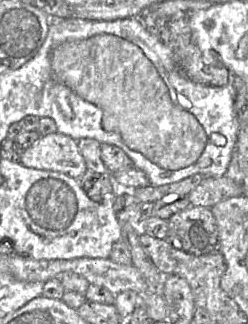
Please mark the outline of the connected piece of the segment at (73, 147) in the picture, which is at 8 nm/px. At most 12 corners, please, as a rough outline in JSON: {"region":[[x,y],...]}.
{"region":[[59,132],[24,150],[27,168],[80,179],[87,170],[77,141]]}

